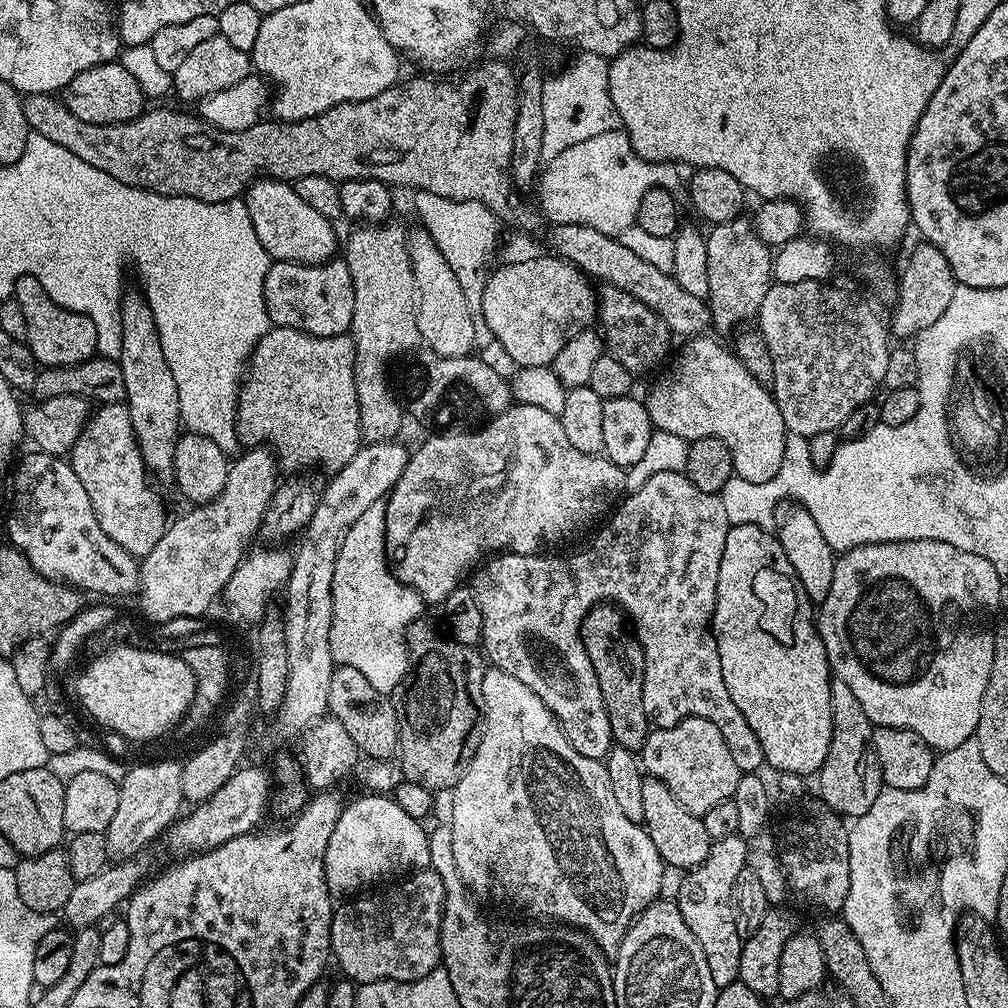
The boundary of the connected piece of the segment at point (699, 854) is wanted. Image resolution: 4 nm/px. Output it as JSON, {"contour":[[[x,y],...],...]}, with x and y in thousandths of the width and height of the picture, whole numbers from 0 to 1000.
{"contour":[[[640,769],[637,776],[637,797],[639,800],[637,819],[642,823],[645,835],[649,835],[649,843],[653,843],[653,847],[664,862],[686,863],[700,855],[706,832],[704,827],[700,827],[700,819],[695,811],[683,806],[681,800],[677,800],[677,796],[673,796],[673,792],[669,792],[669,788],[665,788],[665,784],[661,784],[657,776],[653,776],[653,772],[645,769]]]}

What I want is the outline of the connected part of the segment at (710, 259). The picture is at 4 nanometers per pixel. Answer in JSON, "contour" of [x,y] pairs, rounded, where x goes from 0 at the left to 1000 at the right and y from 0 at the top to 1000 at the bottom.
{"contour":[[[731,216],[724,220],[705,223],[700,234],[700,264],[704,275],[704,288],[700,295],[706,309],[706,325],[722,329],[741,322],[741,317],[751,316],[756,296],[768,281],[766,263],[767,247],[758,242],[745,217]]]}

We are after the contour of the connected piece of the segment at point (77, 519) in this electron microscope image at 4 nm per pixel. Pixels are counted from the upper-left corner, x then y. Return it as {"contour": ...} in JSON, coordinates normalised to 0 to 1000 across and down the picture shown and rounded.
{"contour":[[[39,446],[29,447],[29,452],[24,452],[20,456],[20,461],[11,469],[12,474],[12,501],[8,504],[8,536],[7,539],[11,543],[25,552],[30,558],[30,562],[38,569],[42,569],[48,575],[55,575],[61,579],[66,579],[72,583],[78,583],[84,588],[96,587],[99,591],[127,591],[136,586],[139,581],[139,561],[136,553],[130,552],[125,546],[121,546],[121,542],[117,542],[117,538],[113,538],[109,534],[109,530],[105,530],[105,526],[101,526],[101,522],[97,522],[97,514],[93,510],[93,506],[89,502],[89,493],[86,492],[81,478],[77,478],[77,470],[73,470],[70,459],[66,455],[51,452]]]}

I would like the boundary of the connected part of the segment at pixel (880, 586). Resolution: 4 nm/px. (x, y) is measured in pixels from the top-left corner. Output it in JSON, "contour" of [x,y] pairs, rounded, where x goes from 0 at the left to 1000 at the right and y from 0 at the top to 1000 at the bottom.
{"contour":[[[900,536],[899,538],[879,538],[878,540],[856,540],[843,547],[830,551],[827,562],[827,577],[823,577],[823,589],[812,600],[812,622],[813,632],[819,641],[821,661],[826,672],[839,681],[851,692],[851,700],[859,704],[859,712],[867,720],[874,722],[902,722],[924,738],[930,747],[946,744],[954,736],[965,733],[970,720],[970,708],[974,704],[974,692],[978,688],[978,681],[982,677],[982,665],[986,661],[986,641],[988,628],[980,623],[980,615],[974,609],[982,609],[992,599],[992,575],[994,568],[986,565],[978,554],[970,554],[970,550],[962,550],[958,546],[950,546],[950,542],[942,542],[938,538],[926,536]]]}

